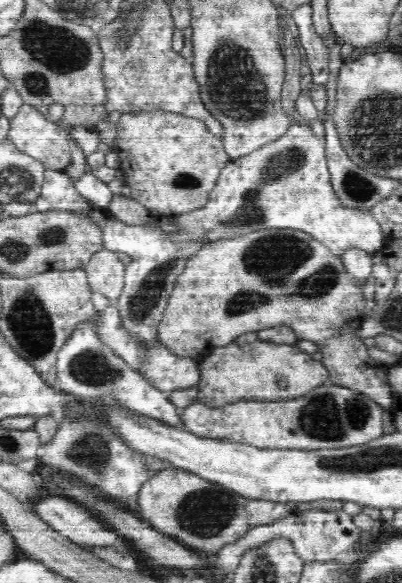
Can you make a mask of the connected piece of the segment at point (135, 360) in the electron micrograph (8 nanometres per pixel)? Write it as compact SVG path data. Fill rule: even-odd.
M110 303L104 310L97 312L95 333L99 333L99 340L103 341L107 348L126 360L133 371L143 375L144 379L157 390L170 394L172 390L197 388L201 378L198 361L187 357L177 357L175 353L171 353L171 349L165 349L160 342L153 349L143 348L143 345L137 343L135 338L130 338L127 329L121 325L121 317L114 303Z

